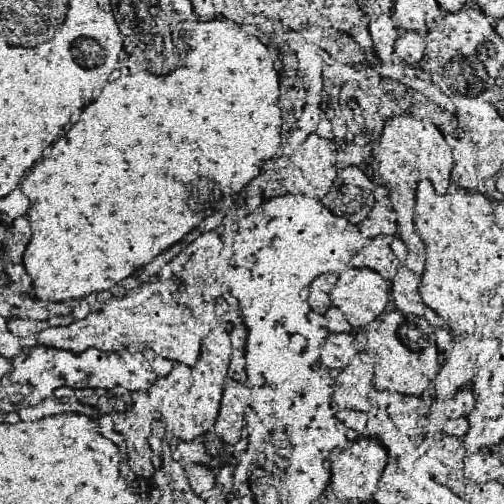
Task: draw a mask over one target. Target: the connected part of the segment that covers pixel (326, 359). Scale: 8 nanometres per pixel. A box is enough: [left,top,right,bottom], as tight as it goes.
[320,334,356,370]

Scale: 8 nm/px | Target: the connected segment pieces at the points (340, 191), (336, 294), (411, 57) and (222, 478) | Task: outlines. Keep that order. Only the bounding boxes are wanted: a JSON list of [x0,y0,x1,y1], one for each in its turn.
[[324,166,376,226],[332,268,388,328],[396,30,424,64],[218,466,236,490]]

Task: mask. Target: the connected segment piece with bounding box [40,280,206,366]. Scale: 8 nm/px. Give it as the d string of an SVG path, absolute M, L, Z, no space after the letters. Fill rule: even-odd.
M152 280L132 288L126 296L108 302L104 308L92 312L84 320L76 320L64 328L46 328L40 334L40 342L50 348L64 348L74 352L82 352L88 348L98 348L106 352L122 352L130 346L134 346L136 350L150 348L158 356L192 366L200 356L204 332L204 326L196 318L186 316L178 308L170 288L164 282Z

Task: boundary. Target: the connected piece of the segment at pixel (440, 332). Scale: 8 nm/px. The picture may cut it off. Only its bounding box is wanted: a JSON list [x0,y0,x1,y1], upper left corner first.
[436,328,454,352]

